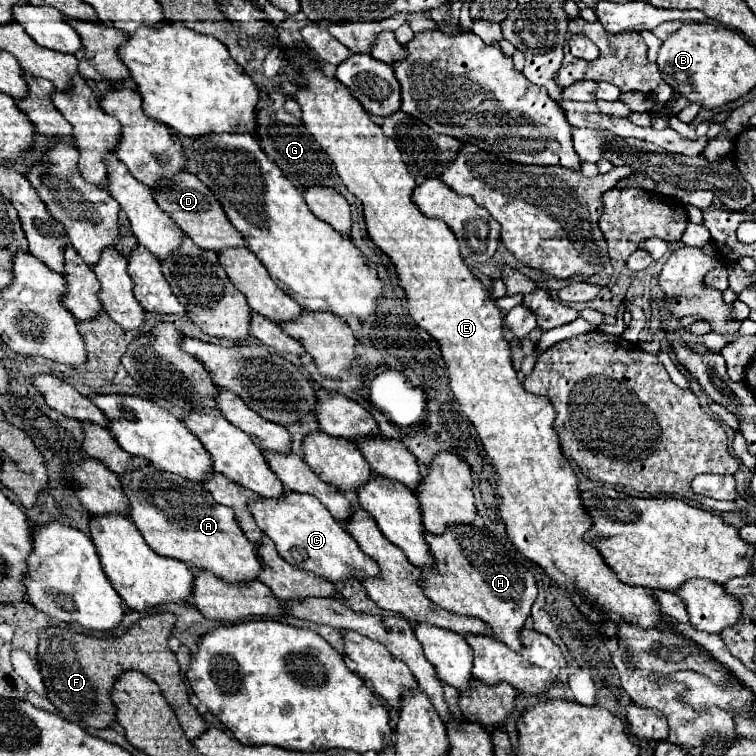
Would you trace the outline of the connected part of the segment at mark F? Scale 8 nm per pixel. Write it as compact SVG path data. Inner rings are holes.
M158 612L148 618L140 618L122 636L96 638L74 632L68 626L46 626L40 632L38 644L38 666L44 678L46 696L58 708L62 718L82 728L108 728L116 720L116 706L110 700L110 690L116 678L124 670L138 670L150 676L160 690L168 690L168 704L178 716L178 722L188 740L198 738L206 732L206 722L188 700L186 684L180 676L180 666L174 652L168 646L170 632L176 616L172 612Z

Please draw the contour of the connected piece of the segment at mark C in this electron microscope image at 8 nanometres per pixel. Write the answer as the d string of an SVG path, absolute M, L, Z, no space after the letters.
M286 490L282 498L256 498L248 502L248 508L258 524L258 528L272 538L278 554L296 568L324 576L330 582L340 582L344 578L354 578L356 570L366 572L366 576L378 576L378 566L358 548L356 540L344 530L344 526L330 516L330 512L310 494L298 494Z

